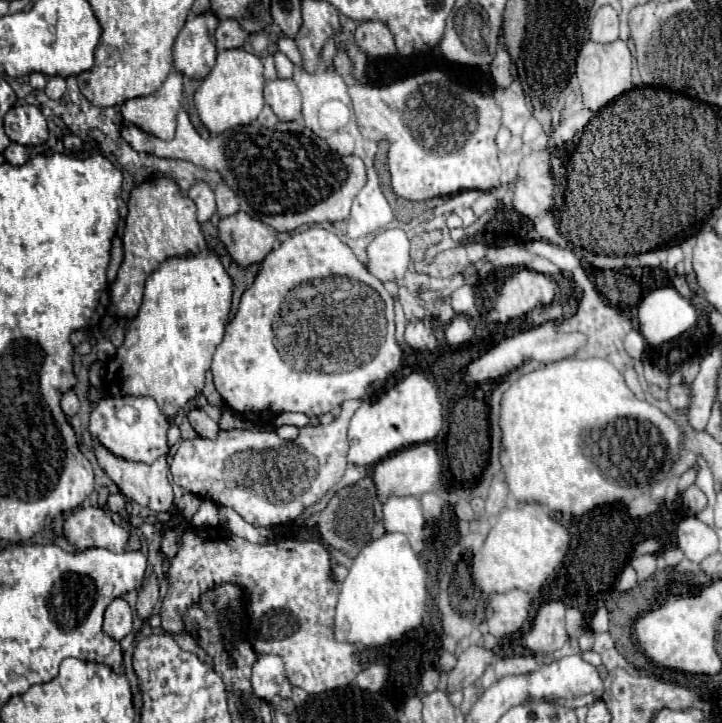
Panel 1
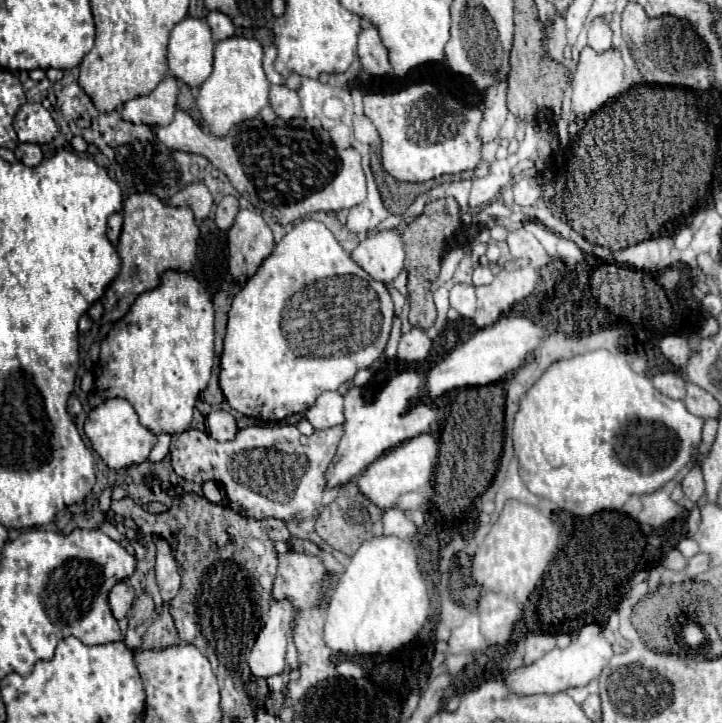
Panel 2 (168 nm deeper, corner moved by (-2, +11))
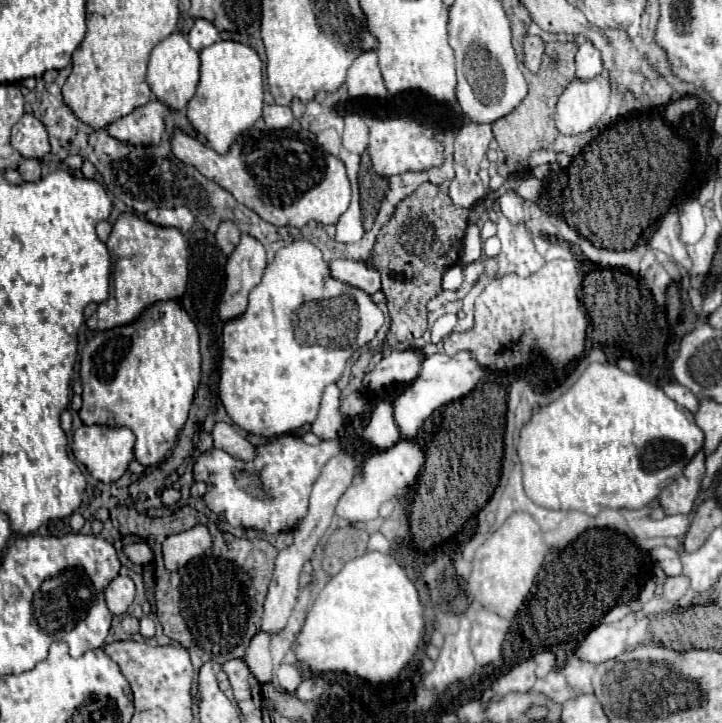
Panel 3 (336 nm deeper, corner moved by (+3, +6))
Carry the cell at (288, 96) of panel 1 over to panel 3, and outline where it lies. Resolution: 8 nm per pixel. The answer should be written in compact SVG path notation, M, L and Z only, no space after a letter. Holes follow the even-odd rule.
M265 105L263 107L263 119L265 119L269 129L287 129L295 121L291 109L281 107L281 105Z

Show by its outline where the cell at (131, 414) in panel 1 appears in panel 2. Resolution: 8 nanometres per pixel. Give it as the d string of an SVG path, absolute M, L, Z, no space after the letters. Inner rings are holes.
M108 398L100 406L92 408L86 418L84 432L92 442L92 448L104 458L110 468L126 468L128 464L140 464L150 456L150 450L156 446L158 436L144 428L126 398Z

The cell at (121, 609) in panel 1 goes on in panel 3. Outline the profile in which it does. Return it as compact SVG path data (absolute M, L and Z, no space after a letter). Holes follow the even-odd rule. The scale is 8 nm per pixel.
M115 577L105 589L105 601L113 615L123 615L135 597L135 585L129 577Z

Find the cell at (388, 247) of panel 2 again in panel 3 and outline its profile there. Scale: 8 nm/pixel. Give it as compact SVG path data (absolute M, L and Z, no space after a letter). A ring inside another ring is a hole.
M337 259L329 261L331 277L337 281L343 281L351 287L363 289L367 295L373 295L381 289L381 275L367 263L357 263L357 261L347 261L347 259Z

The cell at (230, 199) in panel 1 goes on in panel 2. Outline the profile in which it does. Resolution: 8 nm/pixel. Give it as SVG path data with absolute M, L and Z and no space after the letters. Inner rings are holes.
M224 196L216 206L216 226L226 232L232 226L238 210L240 210L238 198L236 196Z

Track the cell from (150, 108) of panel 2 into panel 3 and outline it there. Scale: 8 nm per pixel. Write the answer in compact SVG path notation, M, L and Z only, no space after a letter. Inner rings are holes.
M149 101L145 107L135 109L127 117L117 119L107 127L117 141L131 141L131 145L157 145L163 137L165 105Z

